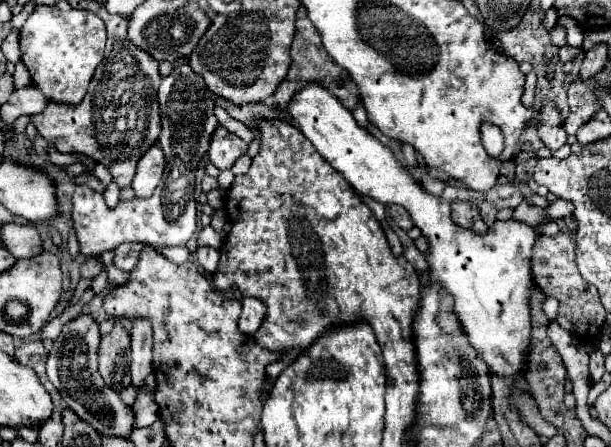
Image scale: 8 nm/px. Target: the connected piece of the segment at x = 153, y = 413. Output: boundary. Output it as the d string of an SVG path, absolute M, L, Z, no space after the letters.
M140 391L136 403L132 405L132 409L134 409L134 417L136 417L136 421L134 421L136 429L138 427L148 427L148 425L152 425L158 419L158 405L154 403L154 395L152 393Z

